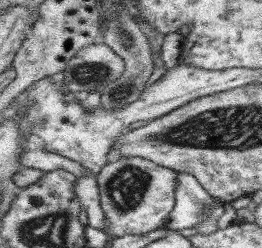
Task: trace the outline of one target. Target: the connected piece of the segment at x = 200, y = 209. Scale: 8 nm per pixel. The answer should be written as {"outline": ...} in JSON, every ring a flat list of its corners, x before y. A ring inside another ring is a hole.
{"outline":[[177,171,175,195,177,198,176,206,166,220,170,229,194,228,205,219,205,212,210,203,218,201,224,204,223,201,212,196,189,172]]}

